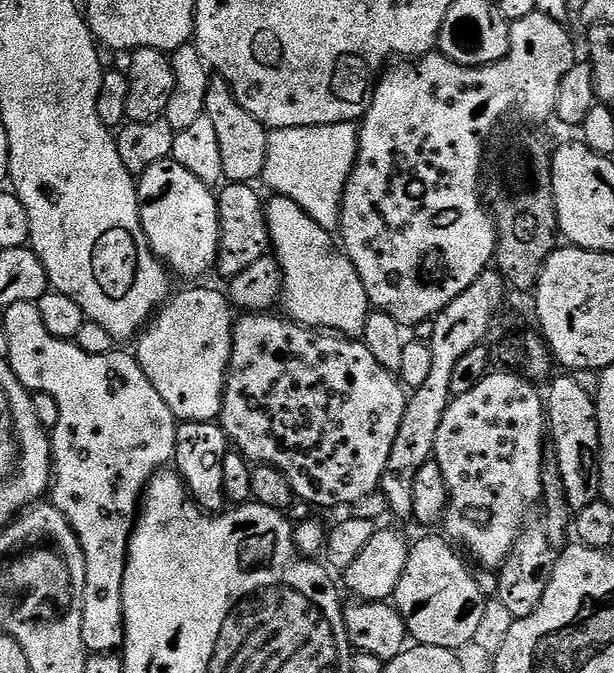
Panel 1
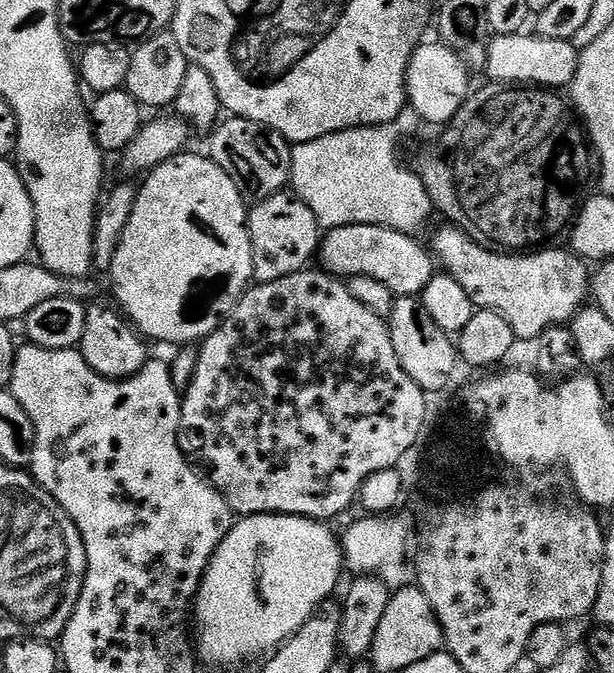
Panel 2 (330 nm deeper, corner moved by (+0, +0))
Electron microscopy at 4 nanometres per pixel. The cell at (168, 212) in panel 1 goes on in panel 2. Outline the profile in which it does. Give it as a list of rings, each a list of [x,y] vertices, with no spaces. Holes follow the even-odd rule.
[[[191,150],[171,156],[143,180],[136,193],[134,214],[130,214],[126,234],[118,242],[118,254],[114,254],[110,279],[116,291],[115,303],[149,341],[195,345],[220,328],[253,283],[249,209],[236,183],[207,155],[195,156]]]

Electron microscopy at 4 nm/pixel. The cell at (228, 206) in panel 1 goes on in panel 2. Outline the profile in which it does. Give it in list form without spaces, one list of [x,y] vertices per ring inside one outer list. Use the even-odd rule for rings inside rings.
[[[291,190],[275,192],[262,203],[251,205],[248,233],[254,258],[252,274],[262,284],[278,282],[278,278],[305,271],[322,243],[322,229],[318,218],[314,218],[314,210]]]

